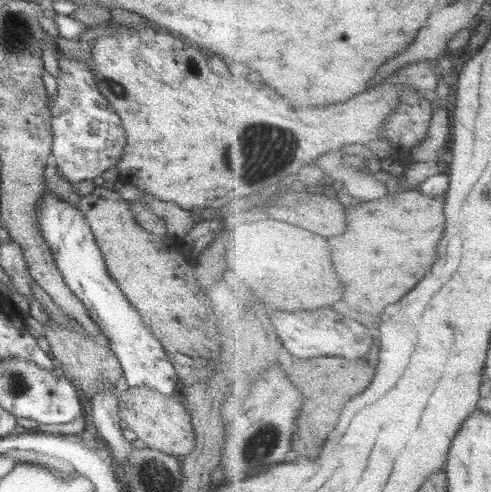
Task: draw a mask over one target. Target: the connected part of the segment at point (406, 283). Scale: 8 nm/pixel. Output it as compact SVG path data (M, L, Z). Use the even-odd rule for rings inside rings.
M408 189L348 210L350 232L330 238L332 246L336 248L336 268L340 268L336 272L348 286L344 300L334 304L340 314L376 328L380 326L386 308L400 302L420 284L436 262L438 244L442 242L448 226L448 218L444 214L446 198L448 194L431 197L421 190Z

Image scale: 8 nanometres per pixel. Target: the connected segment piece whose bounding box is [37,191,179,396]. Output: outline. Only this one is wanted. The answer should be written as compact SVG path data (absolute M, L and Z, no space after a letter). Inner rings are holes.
M45 192L43 201L40 203L37 212L37 223L40 227L41 234L52 252L54 263L64 278L66 285L72 292L83 302L90 319L96 322L101 328L103 335L109 341L109 349L113 355L120 361L123 372L123 387L140 388L147 387L153 391L157 391L163 395L172 395L175 392L176 383L179 380L174 366L170 363L166 351L160 340L158 340L152 331L142 322L140 314L136 312L136 308L130 304L122 289L114 282L108 274L104 258L95 242L90 225L87 223L86 217L78 210L74 204L64 202L52 192Z

